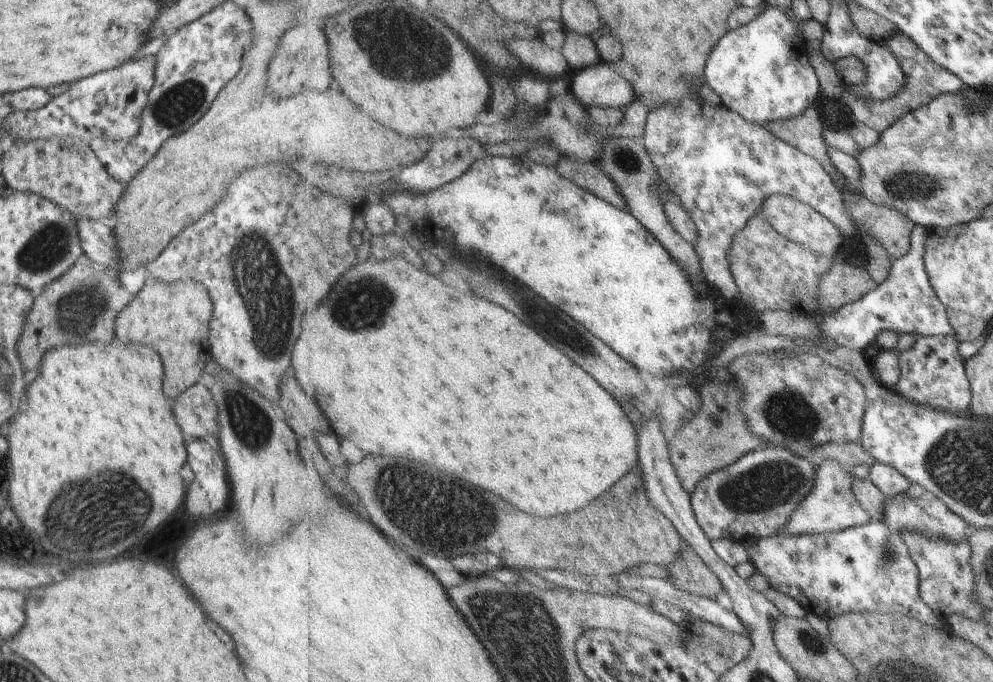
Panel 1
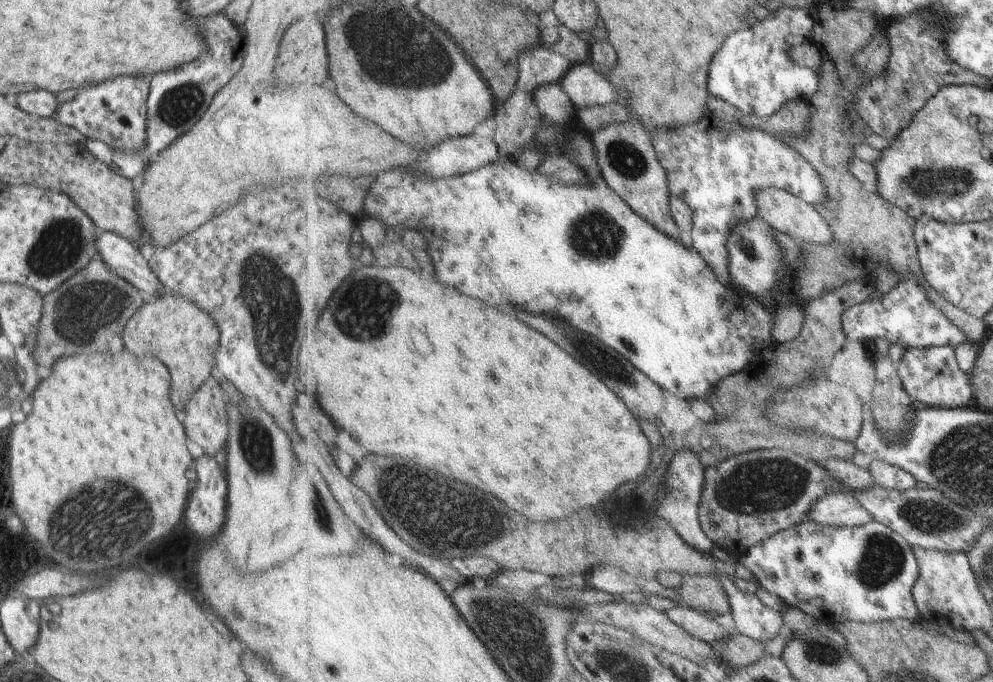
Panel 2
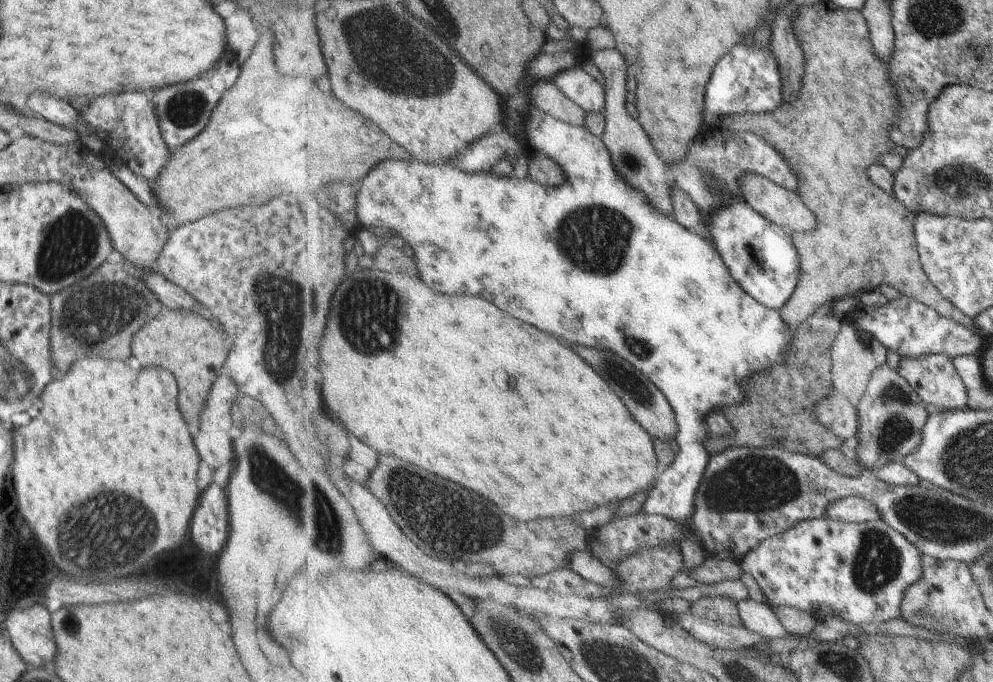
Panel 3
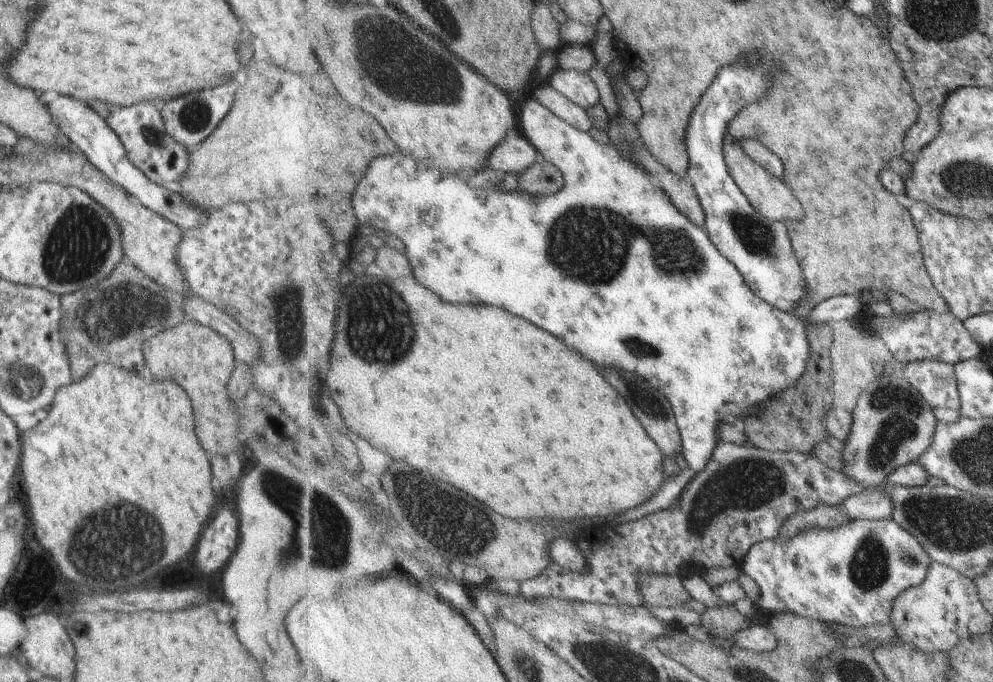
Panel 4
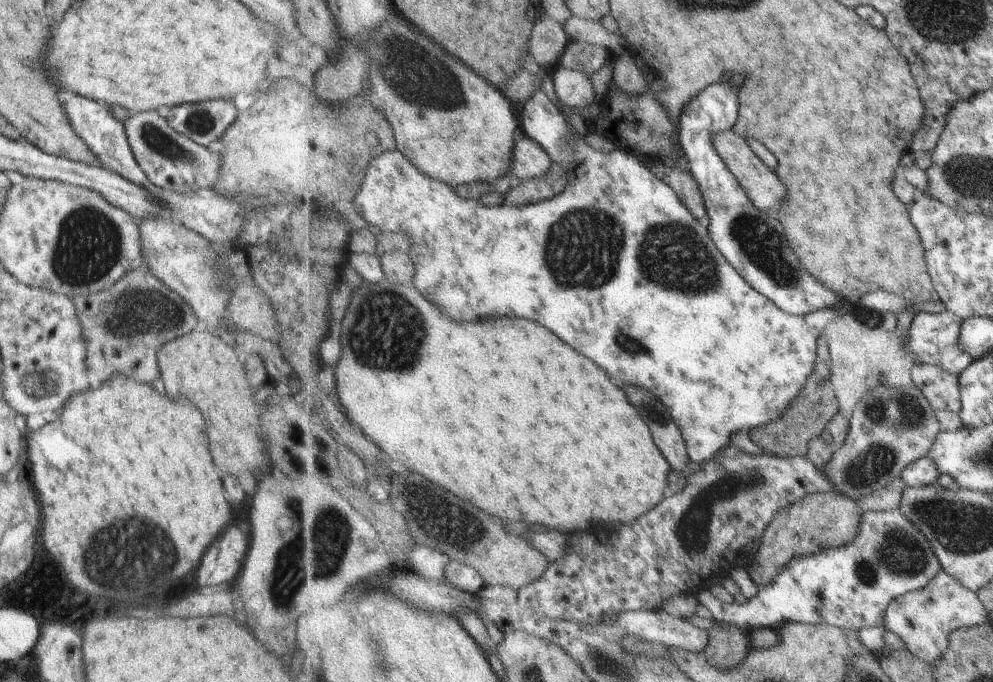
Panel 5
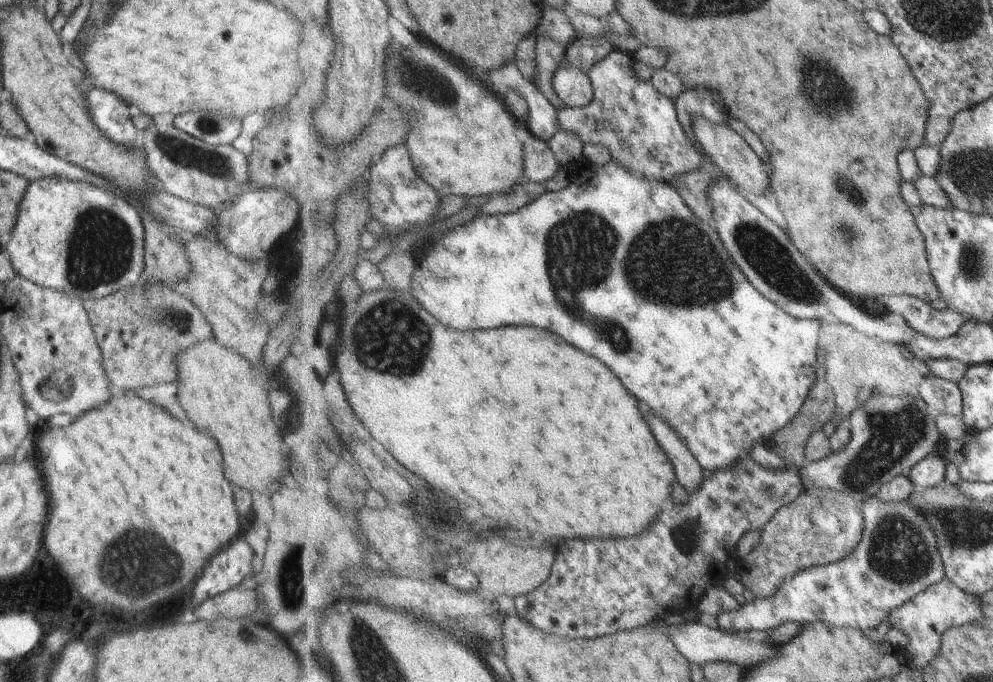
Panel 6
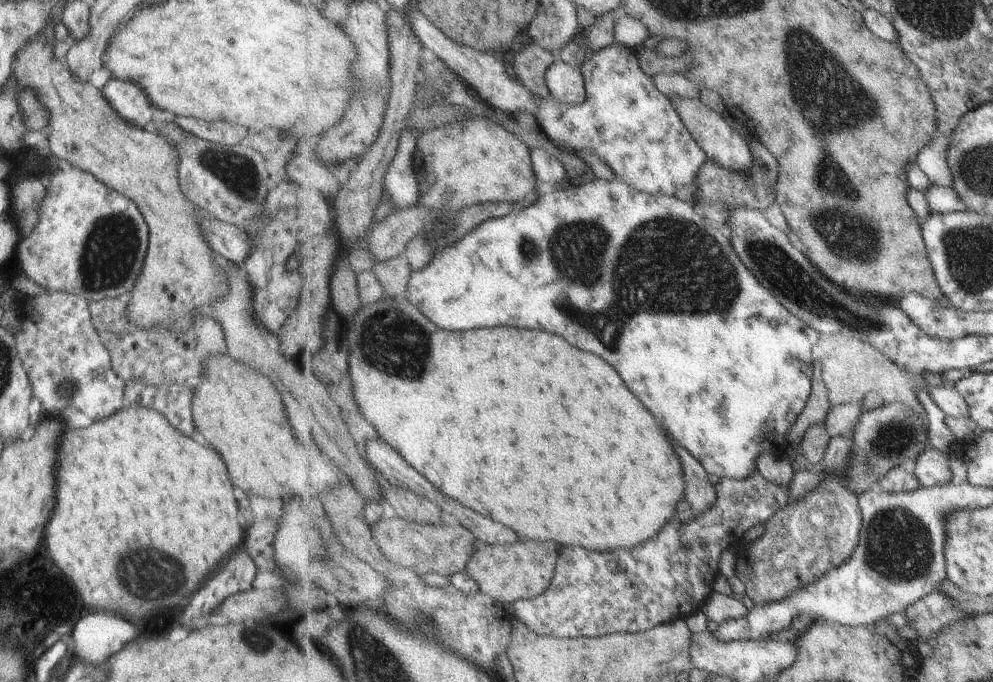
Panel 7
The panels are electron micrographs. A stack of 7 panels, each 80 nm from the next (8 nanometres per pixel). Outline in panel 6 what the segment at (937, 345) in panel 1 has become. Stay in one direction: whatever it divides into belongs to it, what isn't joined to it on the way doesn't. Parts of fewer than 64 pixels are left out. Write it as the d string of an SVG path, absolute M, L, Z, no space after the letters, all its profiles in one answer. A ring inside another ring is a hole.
M930 373L919 385L921 398L928 402L934 414L948 414L962 418L964 400L958 383Z

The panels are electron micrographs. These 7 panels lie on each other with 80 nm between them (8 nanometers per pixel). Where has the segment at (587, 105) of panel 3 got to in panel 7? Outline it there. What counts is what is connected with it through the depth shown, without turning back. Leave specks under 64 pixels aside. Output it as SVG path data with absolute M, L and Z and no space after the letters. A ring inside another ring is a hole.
M555 60L546 70L546 83L558 104L580 105L589 98L581 67Z

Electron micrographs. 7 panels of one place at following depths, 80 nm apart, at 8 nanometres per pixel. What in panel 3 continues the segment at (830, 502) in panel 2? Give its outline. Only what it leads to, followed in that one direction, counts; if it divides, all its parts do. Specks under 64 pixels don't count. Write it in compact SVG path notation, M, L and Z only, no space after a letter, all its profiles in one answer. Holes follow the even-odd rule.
M850 497L833 503L825 517L846 523L868 523L882 518L877 503Z

